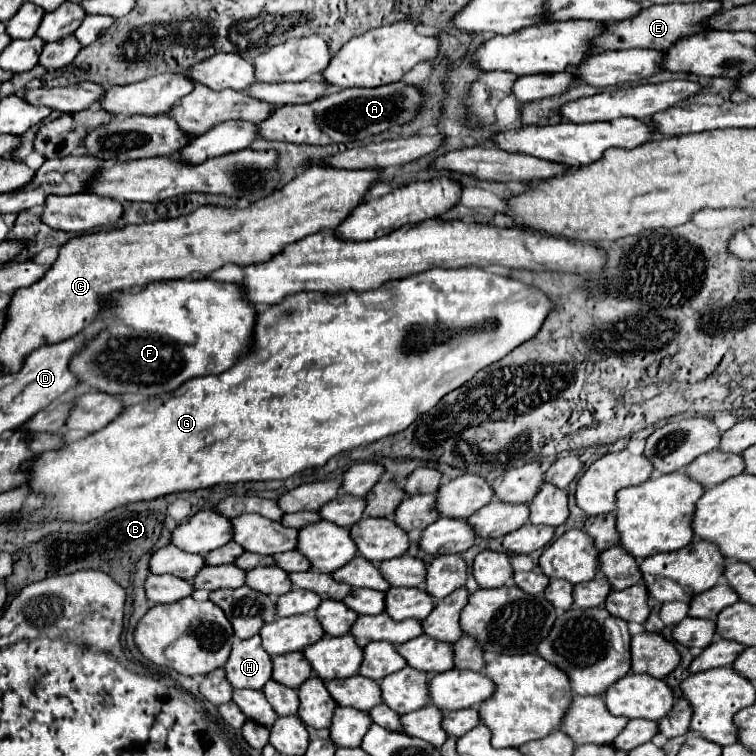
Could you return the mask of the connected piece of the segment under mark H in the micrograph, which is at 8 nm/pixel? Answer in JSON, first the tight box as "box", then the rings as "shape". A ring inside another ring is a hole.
{"box":[224,635,272,689],"shape":[[[258,635],[244,641],[234,639],[224,671],[234,689],[262,689],[270,681],[272,661],[262,649]]]}

